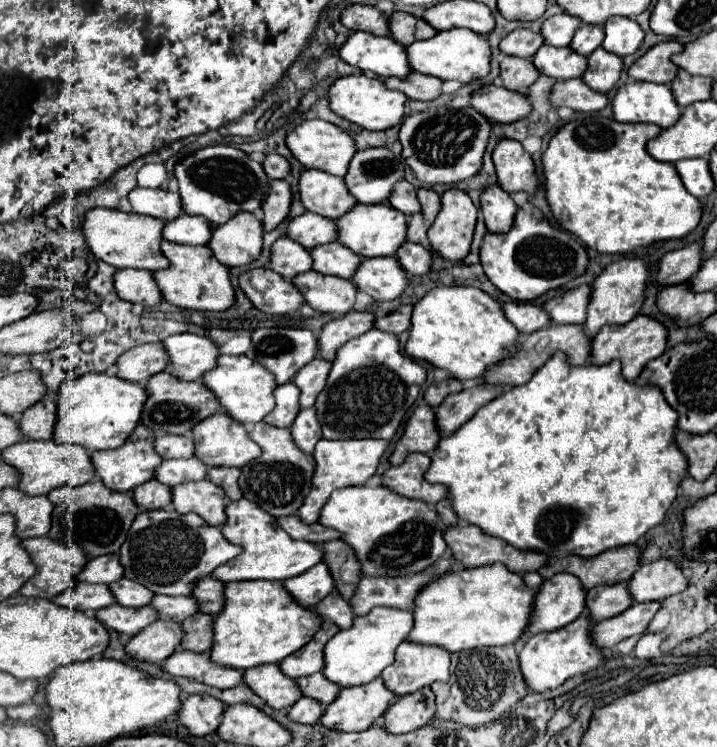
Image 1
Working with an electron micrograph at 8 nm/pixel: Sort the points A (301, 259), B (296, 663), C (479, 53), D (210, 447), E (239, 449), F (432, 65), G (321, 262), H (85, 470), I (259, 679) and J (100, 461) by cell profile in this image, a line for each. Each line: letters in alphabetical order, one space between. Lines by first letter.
A
B
C F
D E
G
H
I
J

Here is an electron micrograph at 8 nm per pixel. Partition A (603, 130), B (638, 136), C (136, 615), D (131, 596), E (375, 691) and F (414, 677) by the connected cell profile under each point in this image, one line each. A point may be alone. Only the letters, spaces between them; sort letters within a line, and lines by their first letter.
A B
C
D
E
F

